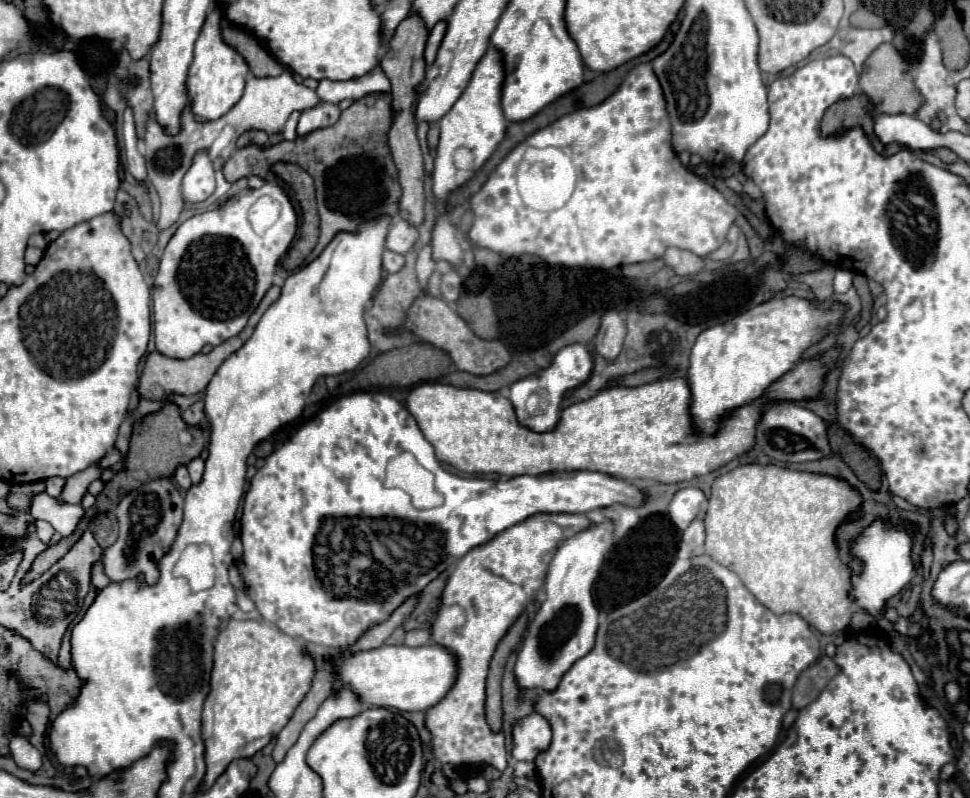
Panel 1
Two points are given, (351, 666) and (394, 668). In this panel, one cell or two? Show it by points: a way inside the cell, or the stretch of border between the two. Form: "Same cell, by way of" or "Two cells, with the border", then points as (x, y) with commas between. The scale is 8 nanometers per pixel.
Same cell, by way of (372, 679)

